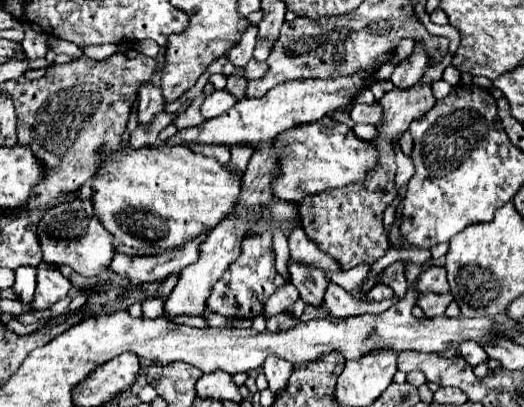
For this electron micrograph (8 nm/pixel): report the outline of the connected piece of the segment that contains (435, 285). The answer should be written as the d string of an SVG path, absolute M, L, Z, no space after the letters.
M431 266L431 268L423 270L423 272L417 276L417 280L415 280L415 292L417 292L417 294L449 292L445 268L441 268L441 266Z

